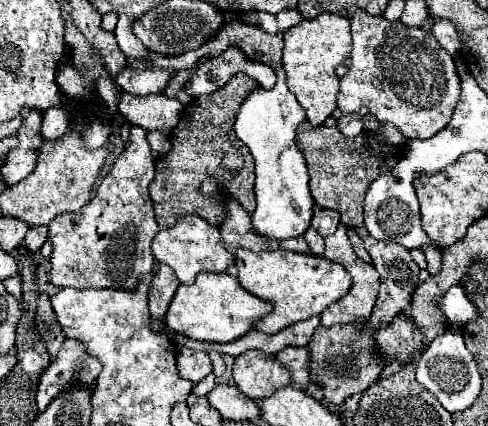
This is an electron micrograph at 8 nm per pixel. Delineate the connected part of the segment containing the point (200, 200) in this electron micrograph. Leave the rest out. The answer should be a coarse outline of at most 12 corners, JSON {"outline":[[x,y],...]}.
{"outline":[[239,72],[193,98],[149,186],[157,224],[219,226],[207,176],[255,210],[253,156],[233,122],[259,82]]}

